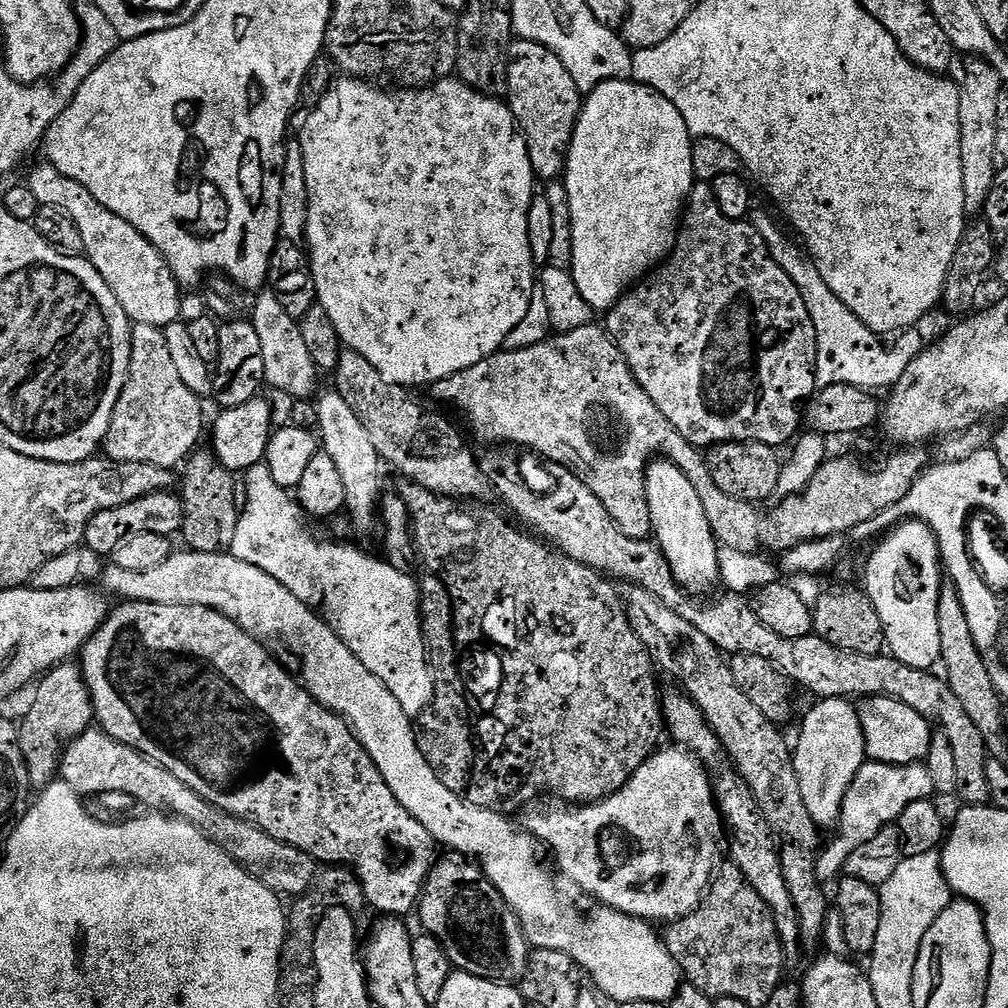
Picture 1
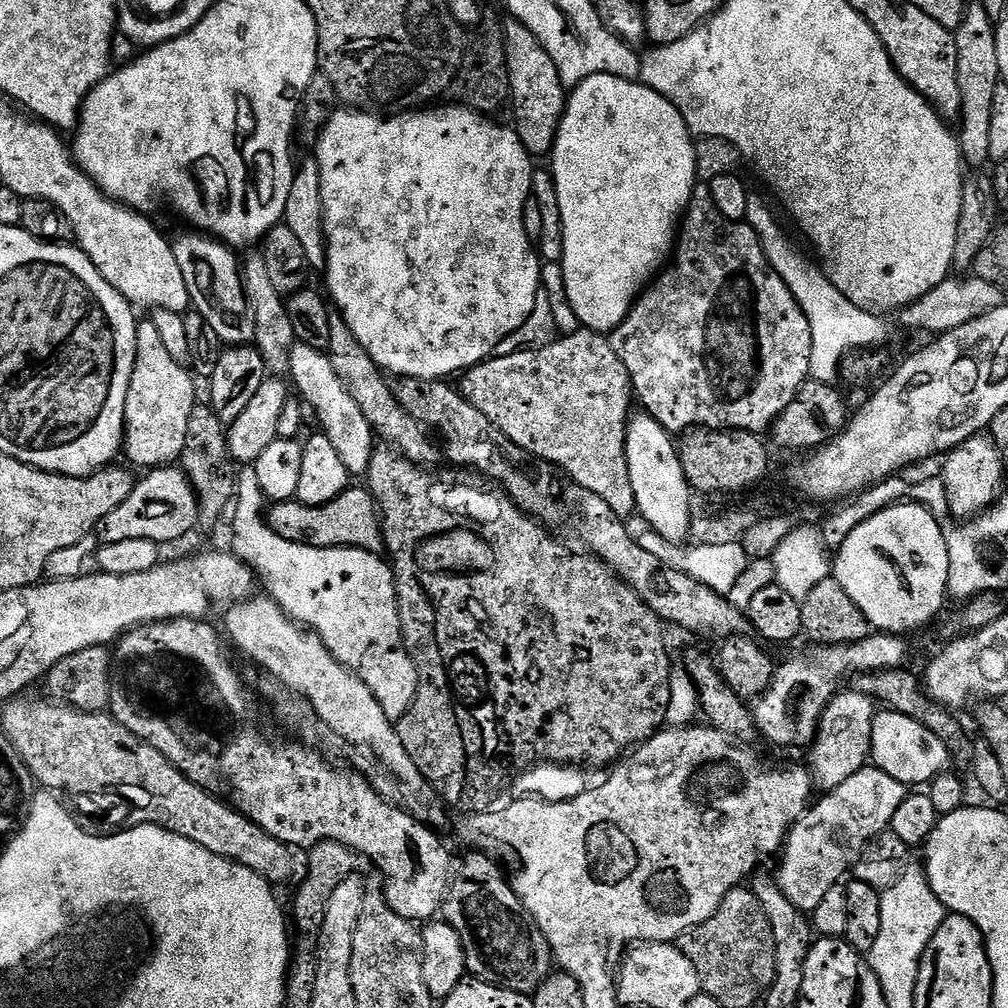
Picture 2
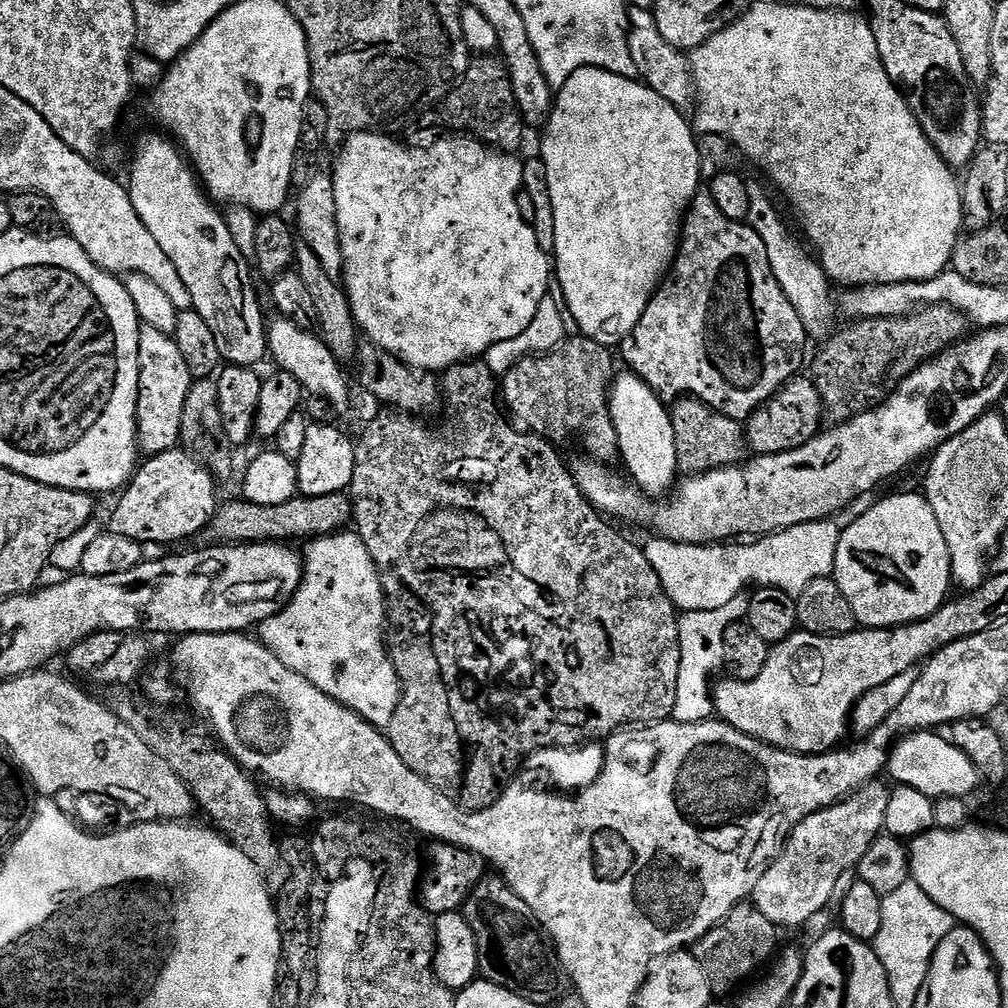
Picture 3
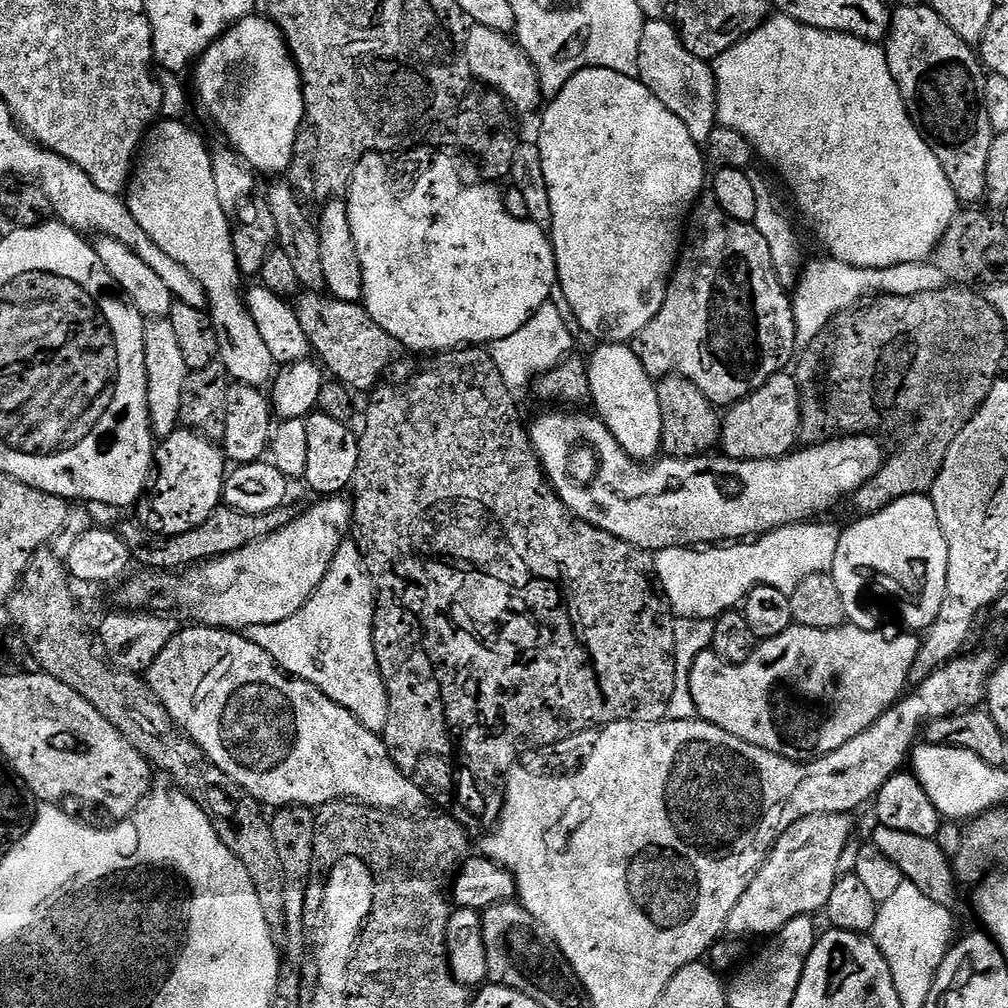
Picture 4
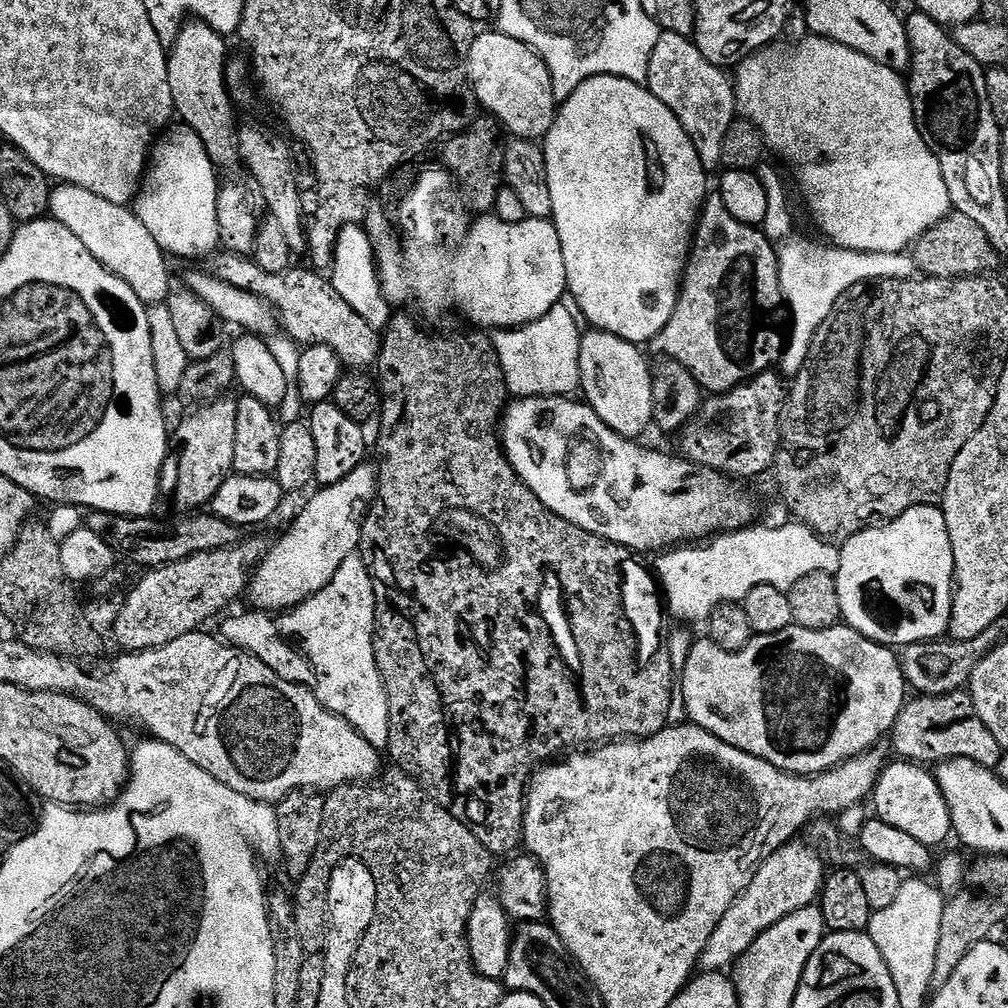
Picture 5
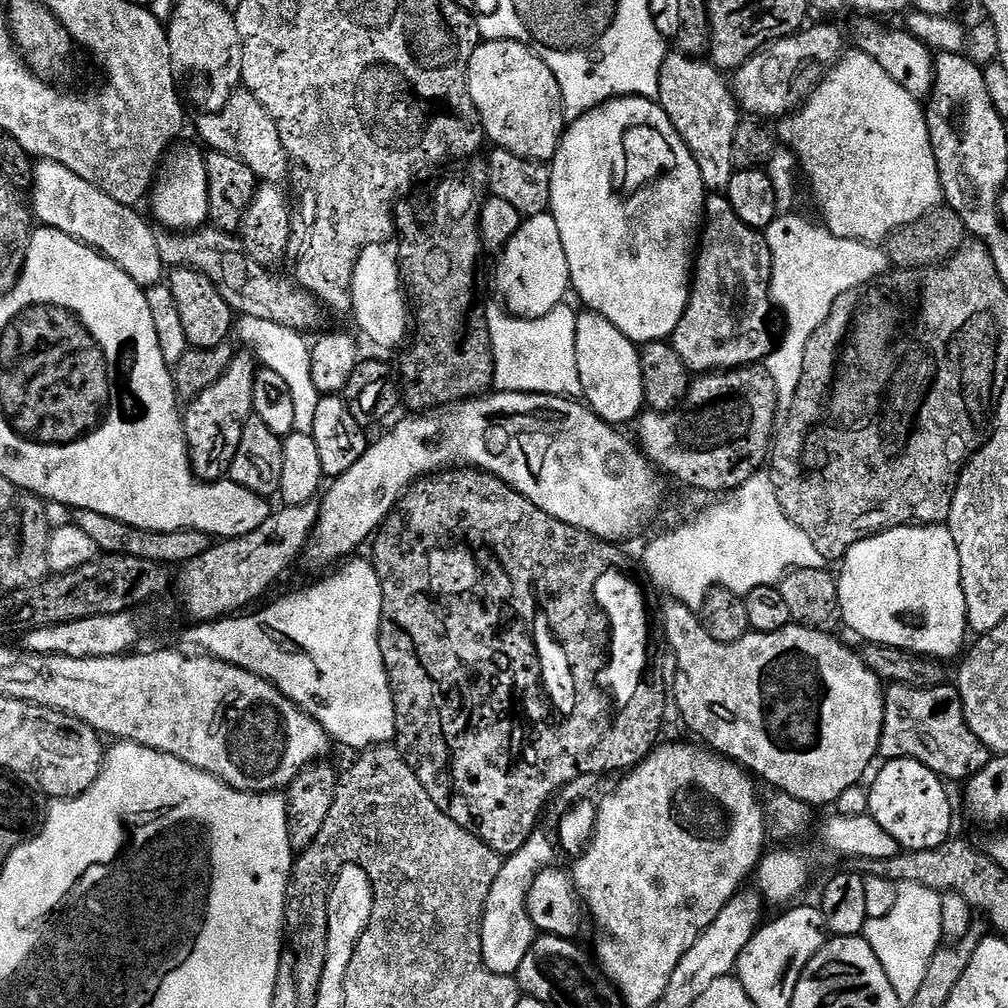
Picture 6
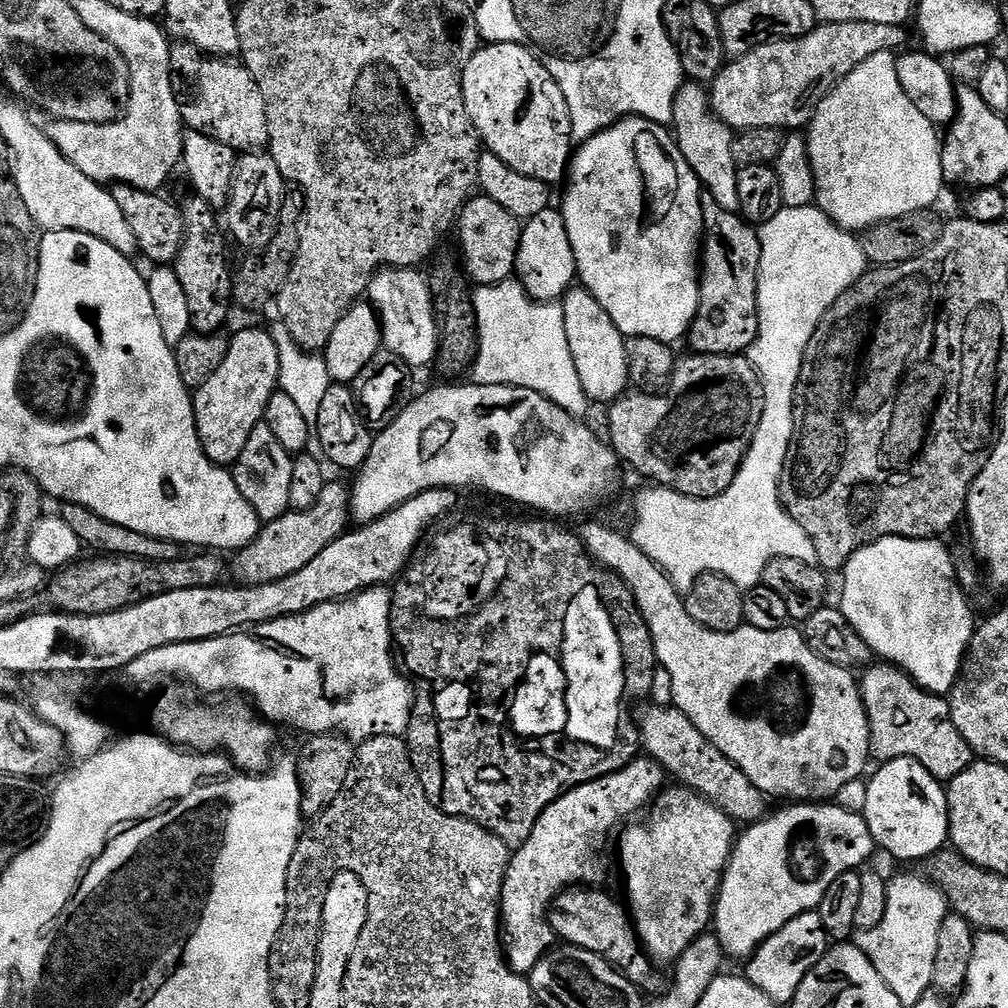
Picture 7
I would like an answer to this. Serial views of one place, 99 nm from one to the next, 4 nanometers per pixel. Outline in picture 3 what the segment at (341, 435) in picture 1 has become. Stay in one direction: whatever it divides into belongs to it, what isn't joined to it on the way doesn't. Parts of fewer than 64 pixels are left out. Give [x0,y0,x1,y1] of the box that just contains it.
[267,318,348,414]

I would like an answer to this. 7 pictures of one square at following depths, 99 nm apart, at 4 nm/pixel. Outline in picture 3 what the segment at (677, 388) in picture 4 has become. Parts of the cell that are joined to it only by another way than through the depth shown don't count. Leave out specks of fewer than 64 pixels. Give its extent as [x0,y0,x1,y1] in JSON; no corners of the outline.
[670,398,749,473]

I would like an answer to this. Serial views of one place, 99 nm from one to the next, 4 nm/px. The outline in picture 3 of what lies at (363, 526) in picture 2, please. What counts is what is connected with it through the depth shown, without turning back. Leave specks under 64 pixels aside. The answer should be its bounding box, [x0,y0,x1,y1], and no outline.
[206,493,354,546]

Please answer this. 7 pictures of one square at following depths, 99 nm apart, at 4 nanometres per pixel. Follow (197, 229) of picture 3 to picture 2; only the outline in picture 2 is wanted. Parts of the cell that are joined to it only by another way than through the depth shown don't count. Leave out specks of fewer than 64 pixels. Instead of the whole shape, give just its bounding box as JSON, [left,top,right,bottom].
[172,234,255,345]

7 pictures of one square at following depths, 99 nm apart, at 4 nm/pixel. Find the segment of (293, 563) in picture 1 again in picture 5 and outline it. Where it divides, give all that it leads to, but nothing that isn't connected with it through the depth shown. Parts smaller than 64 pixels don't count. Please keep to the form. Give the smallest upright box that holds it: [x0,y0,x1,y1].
[219,571,390,749]

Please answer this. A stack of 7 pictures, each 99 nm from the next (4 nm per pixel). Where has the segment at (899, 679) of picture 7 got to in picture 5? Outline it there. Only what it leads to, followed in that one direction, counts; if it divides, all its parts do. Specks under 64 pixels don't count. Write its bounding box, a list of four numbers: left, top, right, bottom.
[890,691,1005,769]

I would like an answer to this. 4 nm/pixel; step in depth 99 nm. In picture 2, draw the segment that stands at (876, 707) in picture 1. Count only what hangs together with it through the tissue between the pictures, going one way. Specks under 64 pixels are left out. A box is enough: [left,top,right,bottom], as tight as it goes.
[871,710,950,786]

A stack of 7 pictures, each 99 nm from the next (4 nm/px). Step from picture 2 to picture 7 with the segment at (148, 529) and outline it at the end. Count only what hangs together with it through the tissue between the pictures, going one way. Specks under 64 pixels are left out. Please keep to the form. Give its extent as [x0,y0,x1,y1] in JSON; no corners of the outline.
[192,328,280,466]

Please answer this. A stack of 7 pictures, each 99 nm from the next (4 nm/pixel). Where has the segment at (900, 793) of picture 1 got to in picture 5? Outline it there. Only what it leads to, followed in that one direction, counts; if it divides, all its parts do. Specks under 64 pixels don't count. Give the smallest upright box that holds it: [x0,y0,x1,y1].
[699,842,826,972]

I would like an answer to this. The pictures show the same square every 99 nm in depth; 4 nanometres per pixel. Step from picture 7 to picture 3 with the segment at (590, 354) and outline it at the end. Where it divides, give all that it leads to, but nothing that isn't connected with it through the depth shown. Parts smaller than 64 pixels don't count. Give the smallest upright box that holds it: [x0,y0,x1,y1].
[608,370,680,497]

